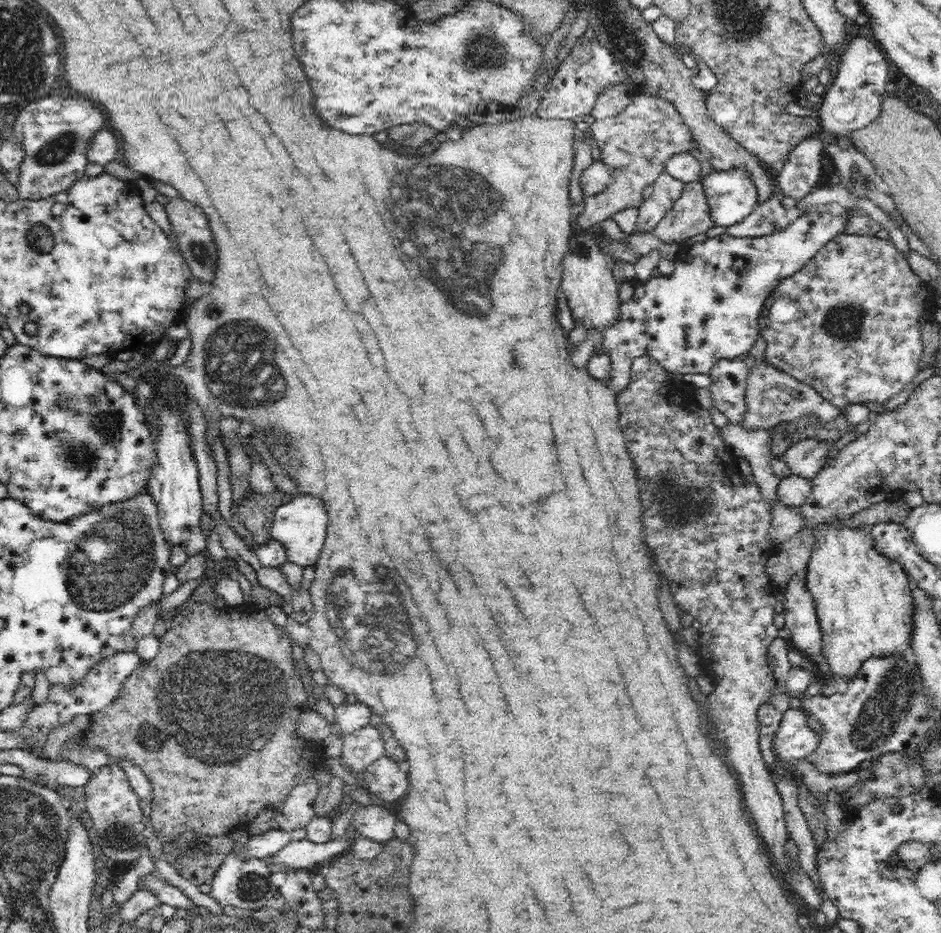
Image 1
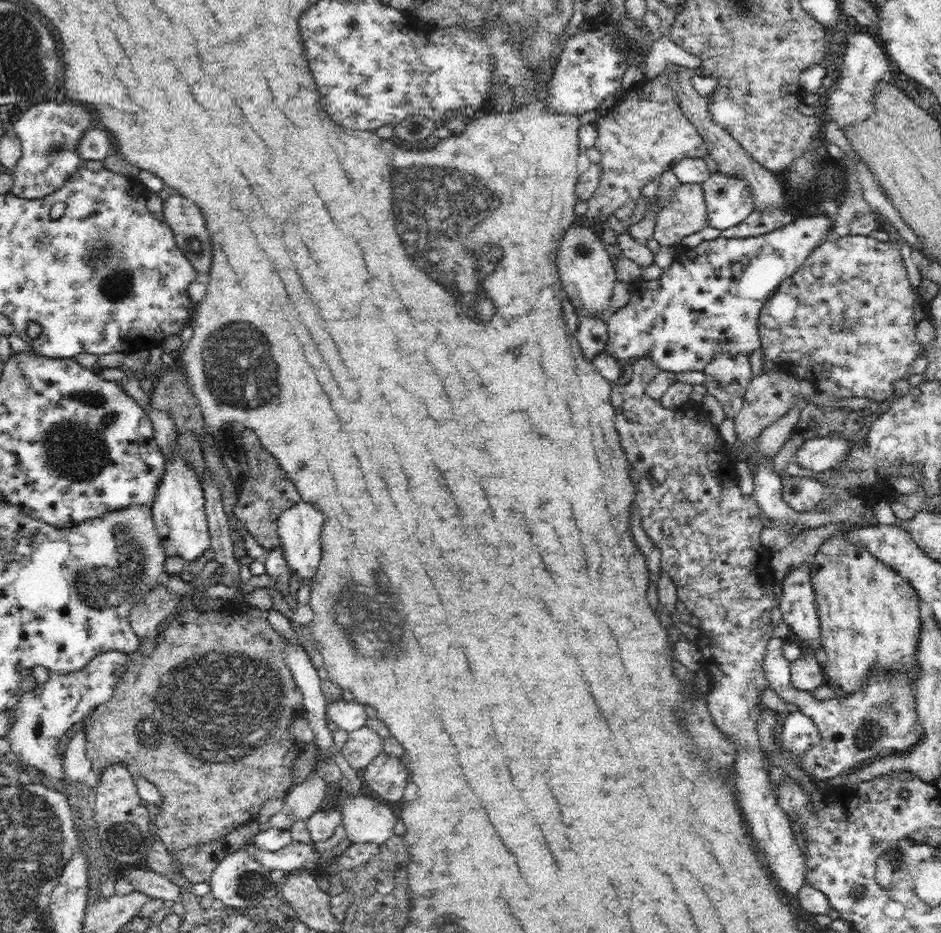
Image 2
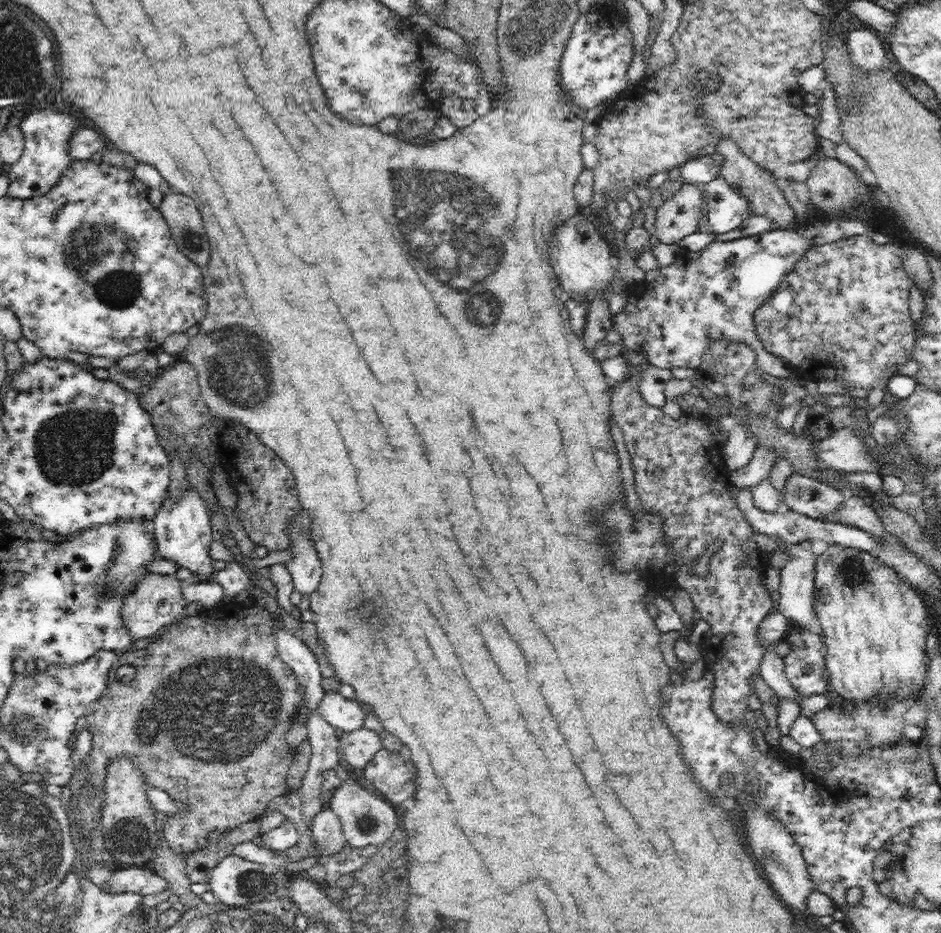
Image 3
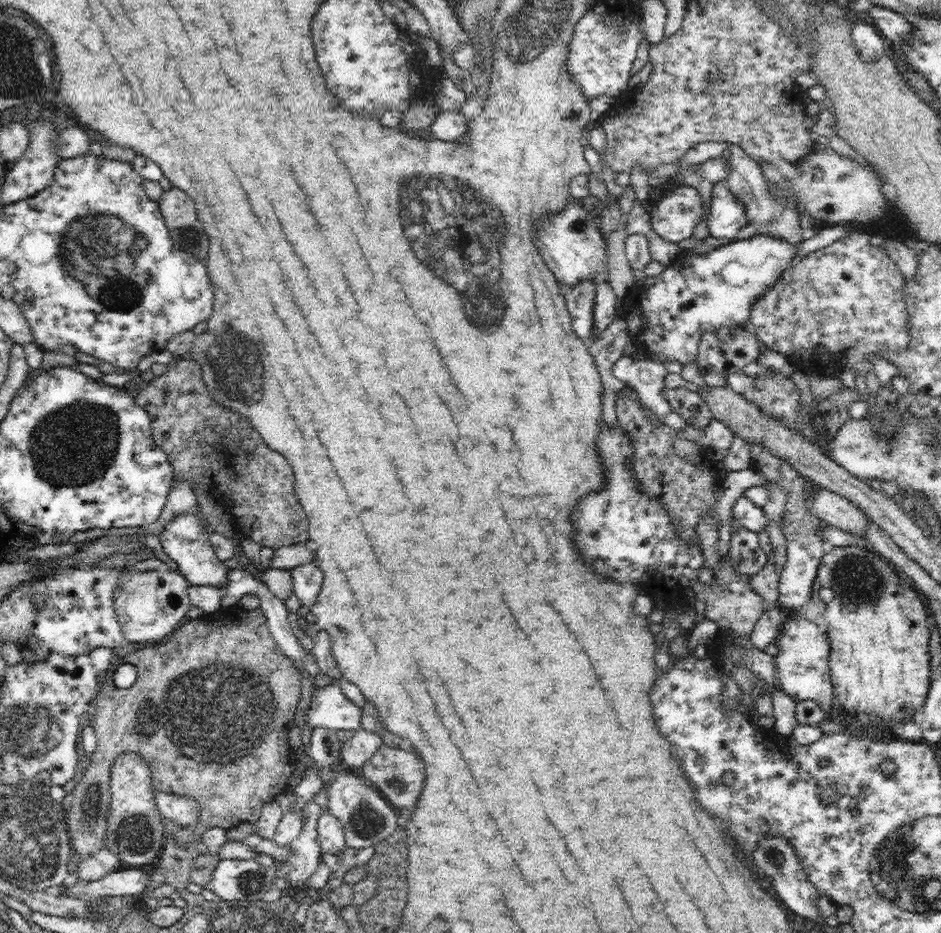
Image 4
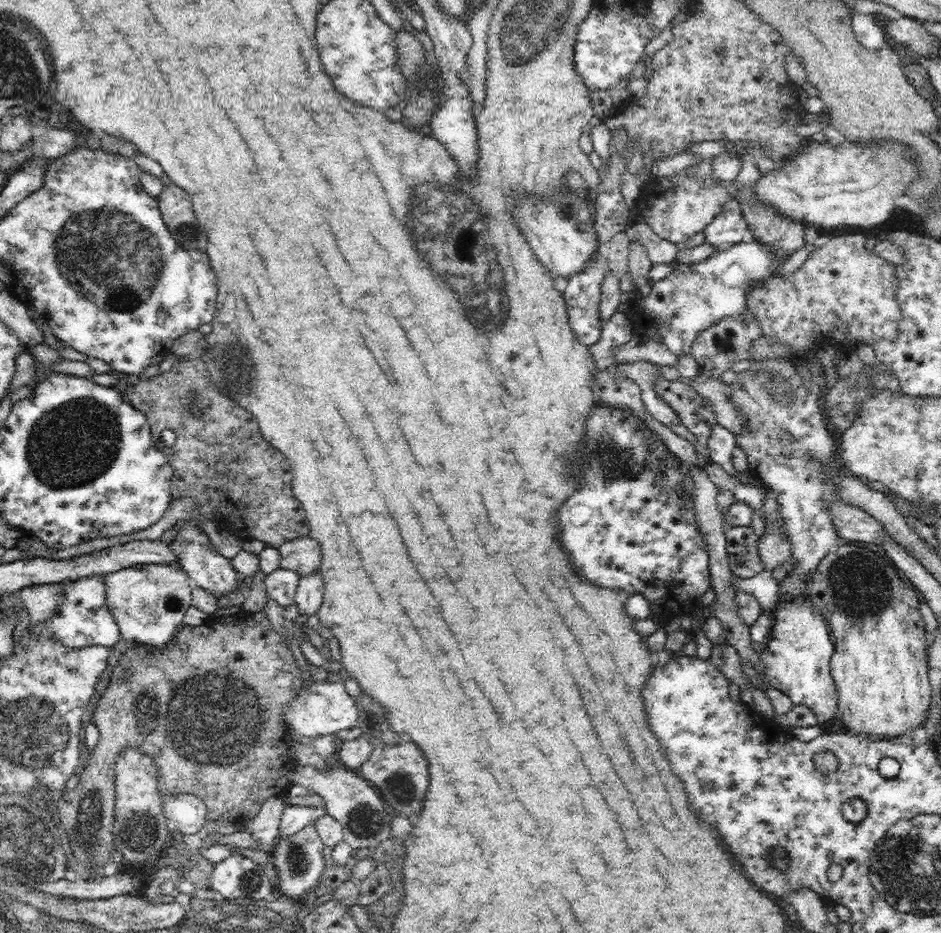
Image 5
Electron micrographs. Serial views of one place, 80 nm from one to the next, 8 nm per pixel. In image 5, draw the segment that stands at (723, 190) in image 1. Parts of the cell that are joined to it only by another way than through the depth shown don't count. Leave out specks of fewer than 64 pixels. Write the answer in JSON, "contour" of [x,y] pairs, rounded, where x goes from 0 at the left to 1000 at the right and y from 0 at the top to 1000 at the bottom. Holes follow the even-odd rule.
{"contour":[[[778,219],[777,224],[773,225],[768,232],[757,237],[747,247],[750,262],[762,264],[763,270],[784,263],[790,258],[794,248],[794,237],[791,235],[790,225],[784,219]]]}

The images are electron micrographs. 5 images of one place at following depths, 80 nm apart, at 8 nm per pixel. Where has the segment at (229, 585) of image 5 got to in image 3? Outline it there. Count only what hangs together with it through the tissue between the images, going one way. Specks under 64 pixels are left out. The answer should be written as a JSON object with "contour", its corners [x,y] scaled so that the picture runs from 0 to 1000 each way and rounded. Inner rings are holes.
{"contour":[[[205,524],[190,541],[181,541],[176,538],[179,538],[179,535],[175,536],[173,544],[170,546],[163,557],[165,561],[165,577],[171,596],[180,601],[185,601],[188,609],[202,611],[205,620],[202,621],[202,624],[222,625],[232,623],[231,601],[224,597],[224,581],[228,571],[224,553],[219,548],[217,538]]]}

